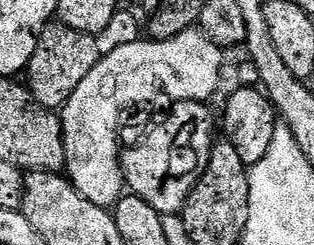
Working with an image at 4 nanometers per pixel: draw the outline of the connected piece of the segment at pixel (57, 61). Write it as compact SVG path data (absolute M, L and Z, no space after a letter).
M50 22L39 38L39 46L31 58L27 69L27 87L45 108L60 110L75 94L79 82L91 74L91 70L101 60L96 35L80 33L60 22Z

